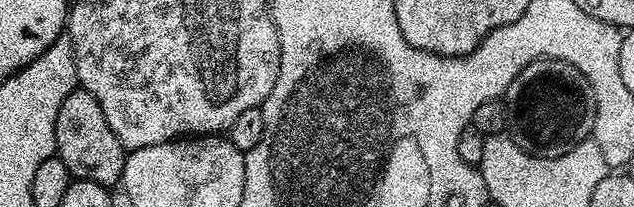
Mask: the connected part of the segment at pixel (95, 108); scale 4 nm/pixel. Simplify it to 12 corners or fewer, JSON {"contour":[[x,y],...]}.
{"contour":[[76,89],[56,113],[74,179],[114,189],[128,151],[100,101]]}

